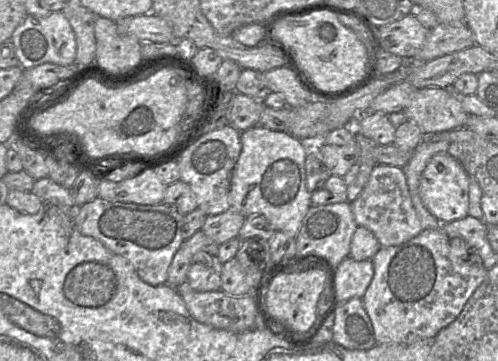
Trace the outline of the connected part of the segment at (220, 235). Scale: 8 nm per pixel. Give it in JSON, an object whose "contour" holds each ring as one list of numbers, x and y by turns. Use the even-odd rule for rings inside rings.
{"contour":[[230,207,224,213,206,216,202,231,220,245,239,236,245,219,242,214]]}

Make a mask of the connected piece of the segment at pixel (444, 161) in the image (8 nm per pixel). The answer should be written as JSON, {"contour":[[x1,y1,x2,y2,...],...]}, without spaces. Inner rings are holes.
{"contour":[[447,152,435,154,427,163,419,185,425,208,442,224,463,219,469,211,469,174,461,163]]}

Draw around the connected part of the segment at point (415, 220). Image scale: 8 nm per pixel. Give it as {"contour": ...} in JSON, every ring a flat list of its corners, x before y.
{"contour":[[377,164,362,192,351,203,351,208,356,224,370,230,382,247,401,245,423,230,401,167]]}

